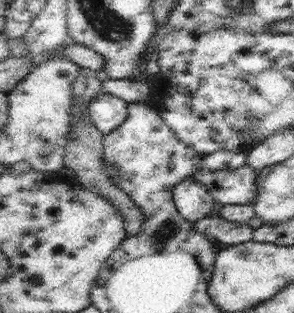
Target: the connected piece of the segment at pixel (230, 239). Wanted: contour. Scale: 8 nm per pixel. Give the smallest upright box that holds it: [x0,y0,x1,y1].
[197,217,256,246]

